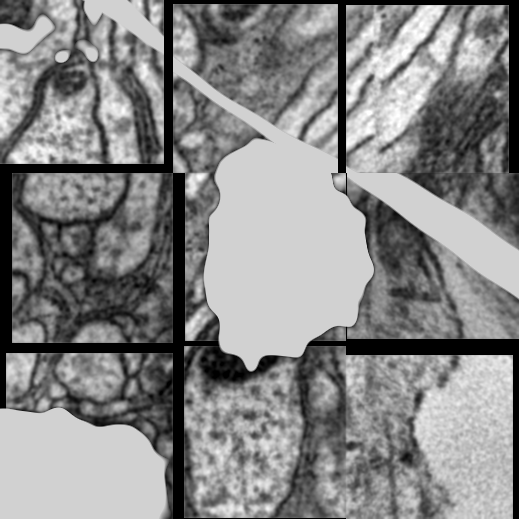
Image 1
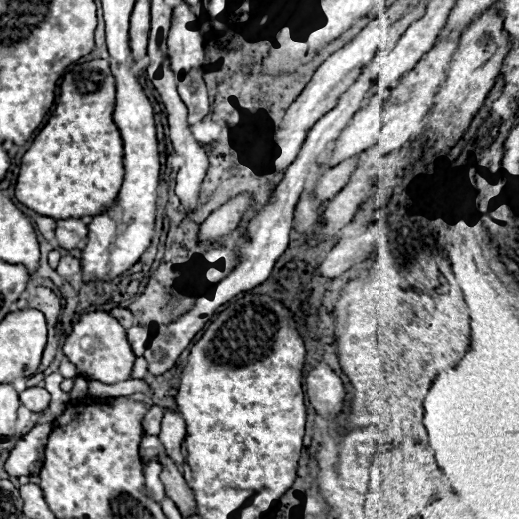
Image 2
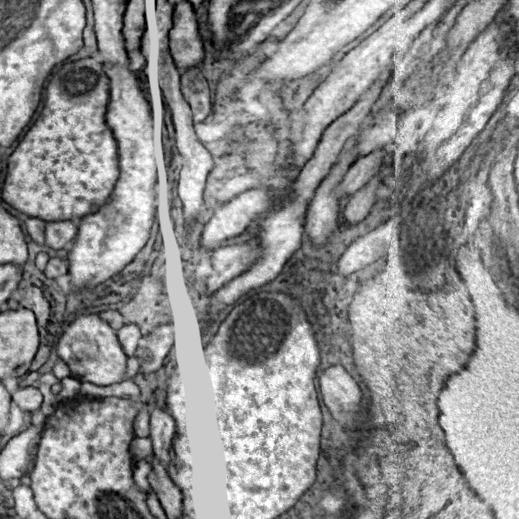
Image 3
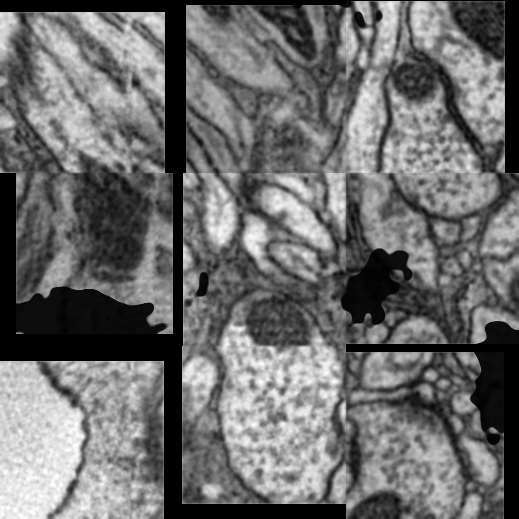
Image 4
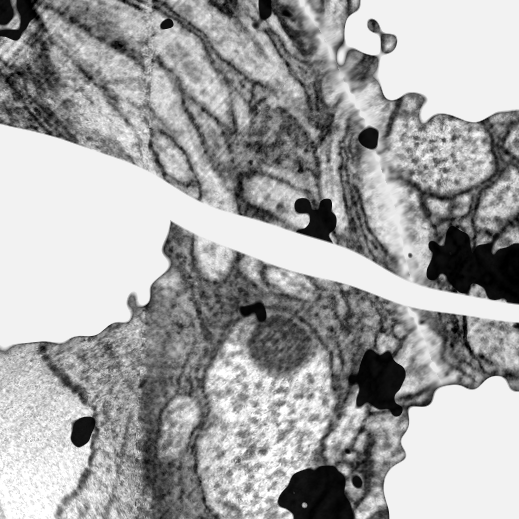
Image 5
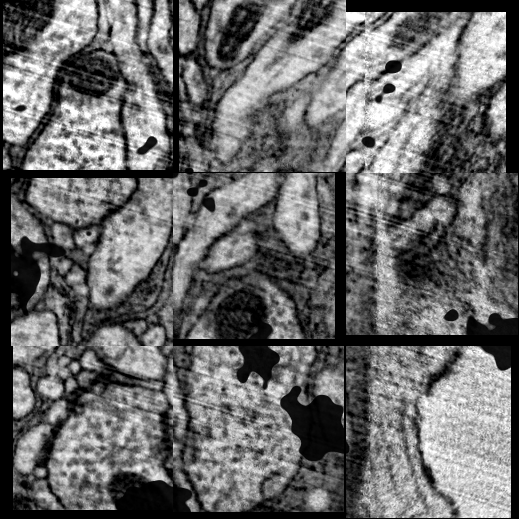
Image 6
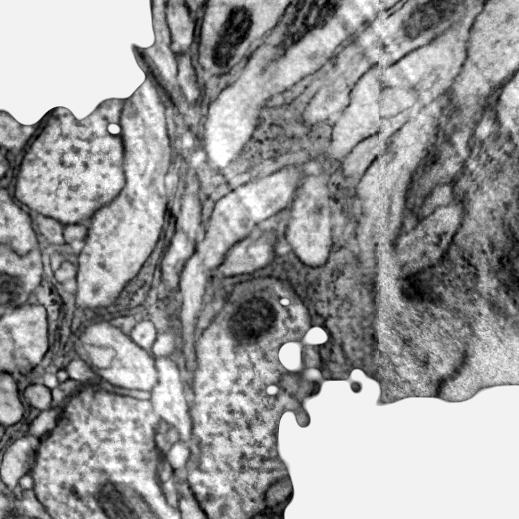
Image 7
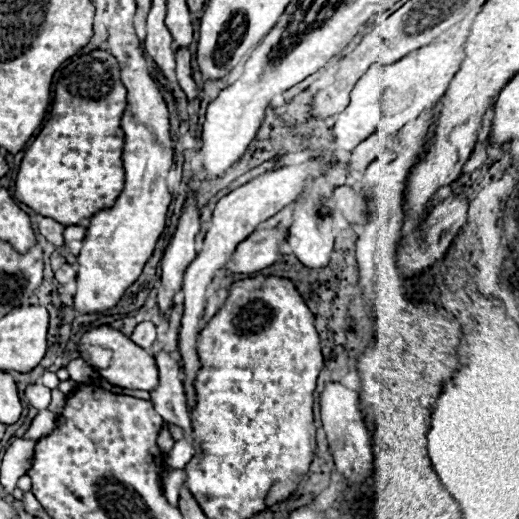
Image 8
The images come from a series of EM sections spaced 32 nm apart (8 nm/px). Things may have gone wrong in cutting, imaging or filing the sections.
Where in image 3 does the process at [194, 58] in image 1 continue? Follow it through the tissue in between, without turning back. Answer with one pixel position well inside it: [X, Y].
[185, 41]

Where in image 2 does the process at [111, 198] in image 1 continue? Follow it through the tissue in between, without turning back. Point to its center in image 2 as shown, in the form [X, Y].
[73, 169]

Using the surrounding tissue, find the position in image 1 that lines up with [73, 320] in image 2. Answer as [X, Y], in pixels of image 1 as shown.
[74, 330]

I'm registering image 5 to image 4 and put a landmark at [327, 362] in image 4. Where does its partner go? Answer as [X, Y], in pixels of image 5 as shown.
[323, 393]

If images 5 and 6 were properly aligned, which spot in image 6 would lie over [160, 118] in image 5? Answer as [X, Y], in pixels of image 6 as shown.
[354, 138]

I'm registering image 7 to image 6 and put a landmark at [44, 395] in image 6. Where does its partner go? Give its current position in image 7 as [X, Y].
[32, 405]

